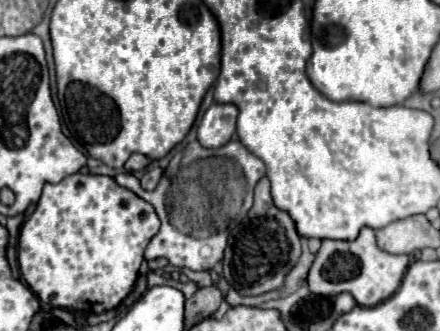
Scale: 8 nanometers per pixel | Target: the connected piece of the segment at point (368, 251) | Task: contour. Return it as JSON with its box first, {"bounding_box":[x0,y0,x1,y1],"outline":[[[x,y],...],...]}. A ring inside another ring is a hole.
{"bounding_box":[308,228,408,306],"outline":[[[362,228],[360,236],[352,242],[344,240],[324,240],[316,254],[316,260],[308,274],[310,292],[318,296],[336,296],[340,292],[350,292],[360,306],[376,306],[378,302],[392,296],[402,284],[404,272],[408,268],[408,254],[390,254],[378,248],[374,230]]]}

